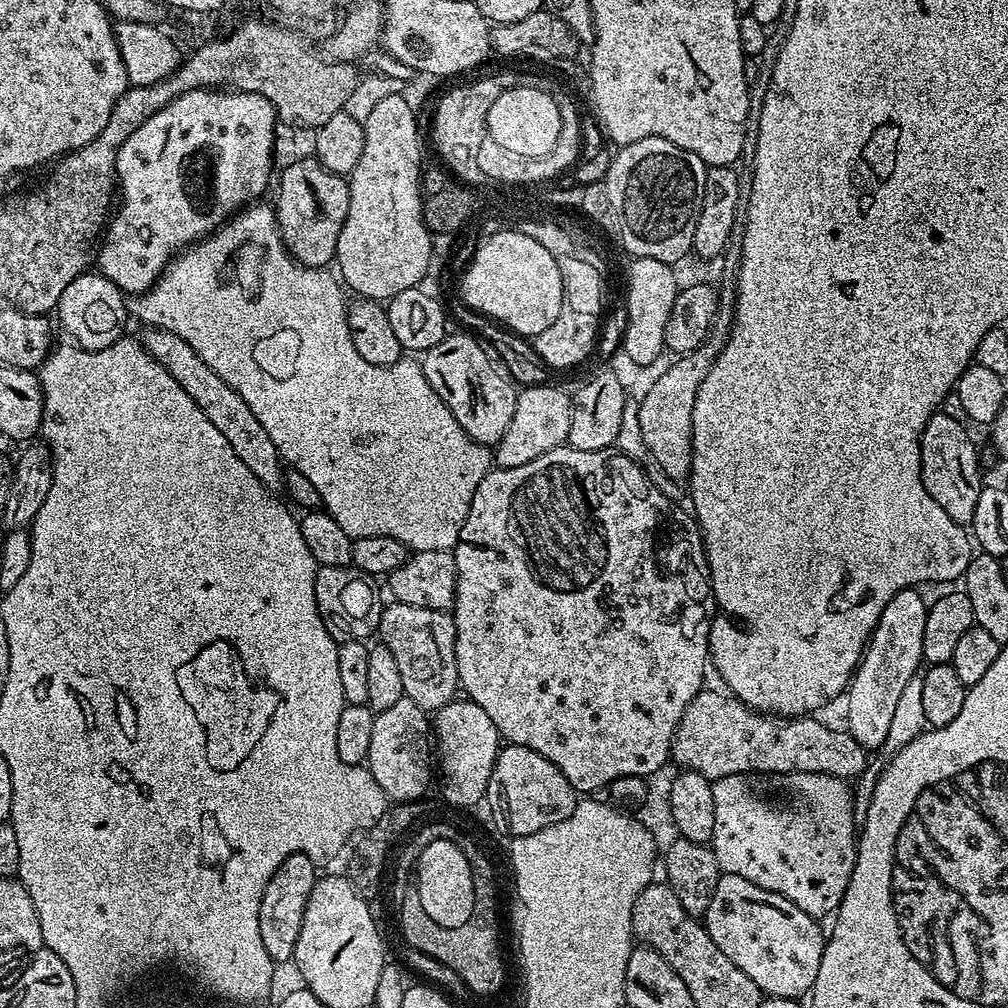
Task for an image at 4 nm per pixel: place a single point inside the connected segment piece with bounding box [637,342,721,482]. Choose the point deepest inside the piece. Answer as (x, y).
(665, 413)

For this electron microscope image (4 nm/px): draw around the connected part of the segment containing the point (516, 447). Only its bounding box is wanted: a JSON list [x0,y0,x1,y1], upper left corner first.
[494,382,572,468]

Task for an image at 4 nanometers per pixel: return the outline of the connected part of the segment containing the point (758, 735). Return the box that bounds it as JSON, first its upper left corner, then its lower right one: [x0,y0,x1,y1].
[671,690,866,781]

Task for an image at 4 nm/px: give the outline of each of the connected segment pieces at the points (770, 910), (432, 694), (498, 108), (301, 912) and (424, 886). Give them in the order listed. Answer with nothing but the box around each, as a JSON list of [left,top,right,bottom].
[[702,875,826,1000],[379,603,458,713],[488,88,559,158],[258,854,318,965],[414,840,475,926]]

